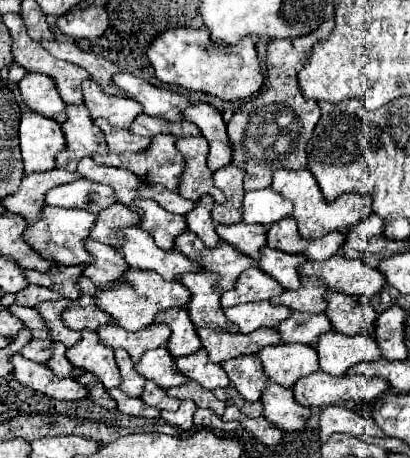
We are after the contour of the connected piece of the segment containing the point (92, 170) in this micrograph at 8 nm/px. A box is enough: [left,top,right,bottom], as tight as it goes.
[77,158,141,206]

